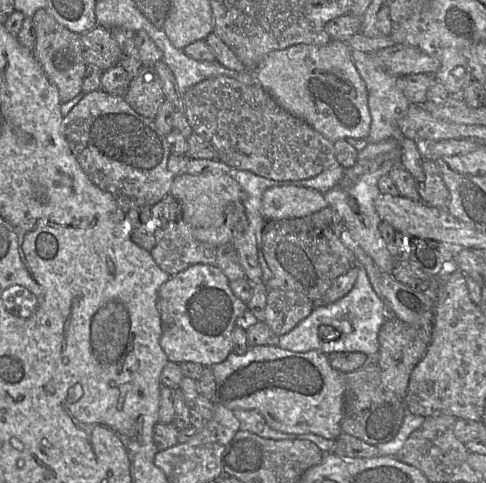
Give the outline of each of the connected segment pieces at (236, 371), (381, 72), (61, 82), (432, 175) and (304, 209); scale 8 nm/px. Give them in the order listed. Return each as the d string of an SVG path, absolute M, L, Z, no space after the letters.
M278 346L248 347L244 354L231 352L227 358L211 366L216 382L216 404L228 409L257 410L274 430L289 434L312 433L335 440L341 433L344 412L345 373L333 368L327 354L319 350L294 352Z
M351 50L353 63L365 83L368 108L371 115L369 143L378 143L387 138L395 138L398 134L398 123L410 106L410 102L397 86L398 77L387 72L375 58L373 53Z
M45 8L37 10L32 18L36 33L33 54L44 73L57 88L60 102L68 102L82 91L87 66L82 57L81 35L71 32L59 24Z
M423 157L421 166L424 172L424 179L421 183L418 183L420 200L430 206L447 209L451 197L435 161L431 158Z
M274 186L262 195L261 214L265 220L305 217L328 207L324 194L299 186Z

